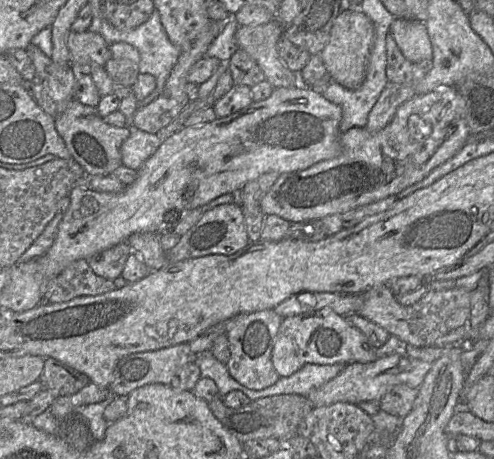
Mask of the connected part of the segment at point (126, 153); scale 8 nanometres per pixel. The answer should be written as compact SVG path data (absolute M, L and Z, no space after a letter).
M133 116L126 117L129 137L122 143L122 165L132 170L139 170L163 142L157 135L144 132L132 125Z

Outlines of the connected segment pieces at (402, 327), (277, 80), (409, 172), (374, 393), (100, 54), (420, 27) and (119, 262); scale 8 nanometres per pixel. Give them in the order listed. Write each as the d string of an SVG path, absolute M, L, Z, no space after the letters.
M379 285L362 293L364 302L359 314L383 327L389 334L396 335L402 342L416 347L434 346L439 337L466 324L472 293L463 288L428 290L419 301L405 306L398 302L389 285Z
M274 18L263 25L239 26L235 32L237 49L244 50L256 61L274 89L299 84L298 75L282 62L277 52L277 42L285 27Z
M443 86L415 95L399 106L390 123L380 131L370 132L365 127L353 127L341 133L342 150L337 157L320 161L301 171L280 174L262 198L261 209L265 215L274 214L291 222L301 222L344 213L396 195L406 187L421 181L435 167L457 154L470 135L466 102L455 87Z
M395 352L371 363L352 363L347 365L337 376L313 390L306 397L314 408L328 406L337 402L357 405L360 402L379 402L383 395L393 386L406 384L411 388L421 386L432 364L418 360L402 352Z
M89 30L70 32L67 37L67 48L72 66L85 70L92 66L104 67L108 59L108 45L104 38Z
M395 18L390 31L409 61L419 63L433 59L432 44L423 21Z
M121 242L86 259L86 261L97 276L114 280L121 275L125 262L131 252L132 249L129 244Z

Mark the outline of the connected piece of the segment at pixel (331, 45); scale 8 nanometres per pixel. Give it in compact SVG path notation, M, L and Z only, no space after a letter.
M358 10L340 13L332 26L330 37L320 57L332 81L347 89L357 89L363 82L375 37L375 28L371 19Z

